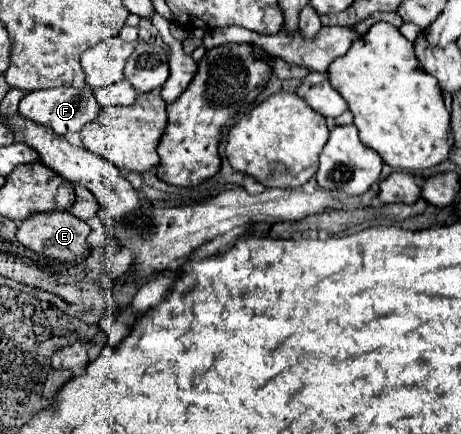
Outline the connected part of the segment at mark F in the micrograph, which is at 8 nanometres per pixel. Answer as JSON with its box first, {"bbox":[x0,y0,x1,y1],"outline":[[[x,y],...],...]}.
{"bbox":[18,88,100,136],"outline":[[[48,88],[48,90],[36,90],[36,92],[28,92],[22,100],[20,100],[20,108],[18,108],[18,116],[24,120],[32,120],[36,124],[48,126],[54,130],[54,134],[64,136],[68,132],[80,132],[88,122],[92,122],[98,116],[100,104],[94,98],[92,88]]]}

